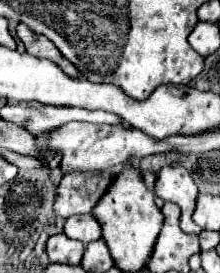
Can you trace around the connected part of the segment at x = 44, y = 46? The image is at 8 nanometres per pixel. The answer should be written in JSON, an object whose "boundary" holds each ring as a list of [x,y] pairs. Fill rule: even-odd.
{"boundary":[[[21,23],[17,25],[17,37],[23,41],[23,45],[25,45],[25,49],[27,49],[29,55],[41,57],[41,59],[49,59],[49,61],[57,63],[69,77],[81,77],[79,69],[77,69],[71,61],[67,61],[67,59],[59,53],[59,49],[57,49],[47,37],[33,33],[27,25],[21,25]]]}

